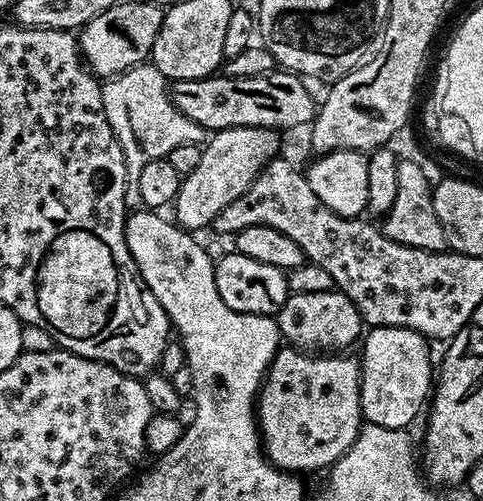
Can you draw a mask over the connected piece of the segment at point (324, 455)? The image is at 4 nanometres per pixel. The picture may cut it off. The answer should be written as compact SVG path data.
M297 348L279 349L256 399L256 417L262 448L274 466L291 472L322 469L325 471L338 462L340 456L348 452L348 448L352 448L356 436L364 425L360 404L362 367L357 357L345 358L346 356L342 352L325 354Z

